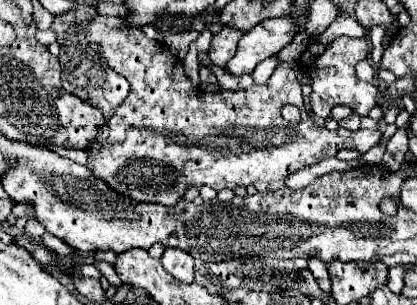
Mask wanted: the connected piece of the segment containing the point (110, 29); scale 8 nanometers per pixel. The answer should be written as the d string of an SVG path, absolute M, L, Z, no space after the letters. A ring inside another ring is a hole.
M95 16L93 20L85 22L85 28L91 28L91 40L101 46L99 54L103 62L107 62L107 66L117 74L125 76L131 84L125 102L115 110L111 120L107 120L99 128L97 144L91 150L93 158L89 168L97 178L105 180L119 194L125 194L135 202L155 202L173 206L177 200L183 198L187 186L201 188L203 184L207 184L215 190L221 190L249 186L257 180L277 182L285 180L285 176L291 172L335 156L335 152L341 148L353 148L365 154L371 146L377 146L383 140L381 130L327 130L325 126L315 124L305 114L301 84L297 80L297 62L281 62L267 84L253 84L247 90L221 90L217 94L209 94L199 88L193 88L193 84L183 72L181 60L173 56L165 44L149 40L137 30L121 30L117 24L123 24L121 20L117 20L117 16ZM283 104L295 104L301 110L301 120L289 124L281 116Z

